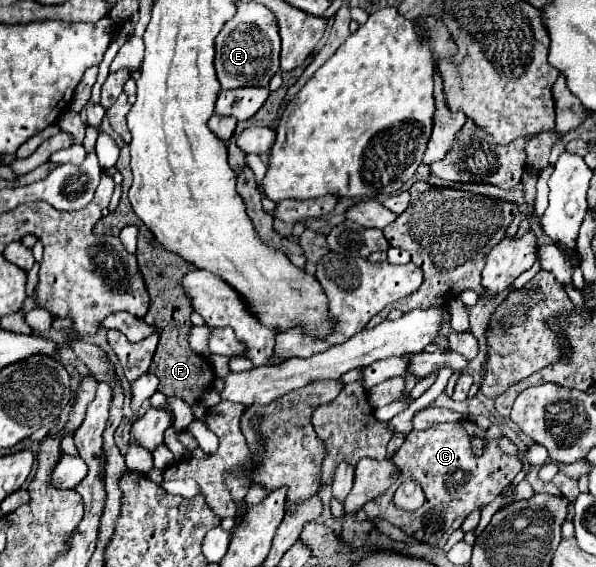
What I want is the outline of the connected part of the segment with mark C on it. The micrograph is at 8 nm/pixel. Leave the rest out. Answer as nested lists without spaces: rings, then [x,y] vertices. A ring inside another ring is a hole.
[[[461,420],[461,422],[453,422],[453,424],[447,424],[447,422],[437,424],[423,432],[413,430],[405,438],[403,446],[391,458],[391,462],[401,468],[401,478],[389,490],[385,490],[381,496],[377,496],[375,500],[371,500],[363,506],[367,516],[385,518],[391,524],[399,526],[405,534],[415,536],[419,542],[443,548],[445,542],[449,540],[449,536],[457,528],[461,528],[463,520],[473,510],[477,510],[477,508],[481,510],[487,504],[491,504],[501,494],[501,490],[507,484],[511,484],[513,478],[523,468],[519,456],[501,452],[501,448],[499,448],[499,440],[503,436],[501,426],[493,424],[489,430],[483,432],[483,436],[487,438],[487,450],[483,452],[481,458],[475,458],[471,452],[473,436],[479,436],[479,426],[469,420]],[[405,478],[417,480],[425,492],[425,504],[415,512],[399,510],[393,504],[393,494]]]

